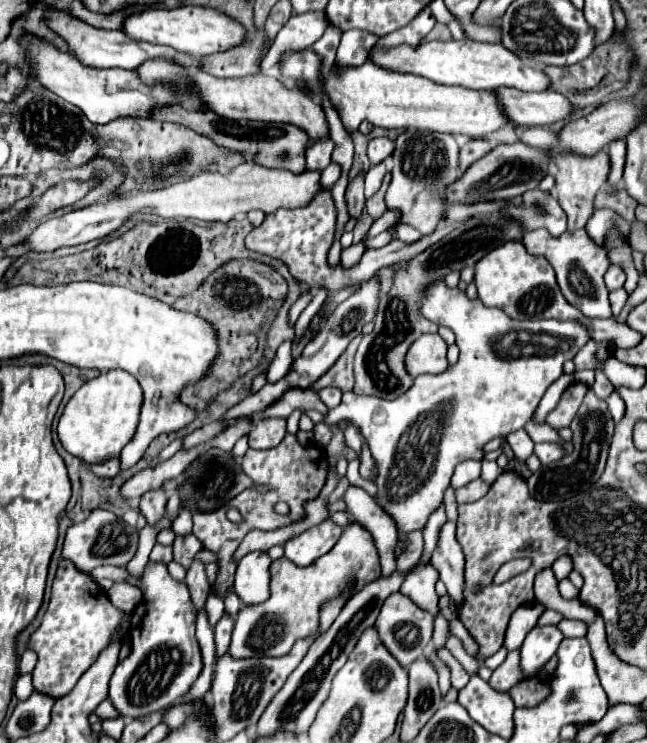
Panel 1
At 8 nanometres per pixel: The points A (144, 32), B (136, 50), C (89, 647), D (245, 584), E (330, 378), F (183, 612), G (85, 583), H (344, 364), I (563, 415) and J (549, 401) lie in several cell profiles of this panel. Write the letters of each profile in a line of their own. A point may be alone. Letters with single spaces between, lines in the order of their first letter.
A
B
C G
D
E H
F
I
J

